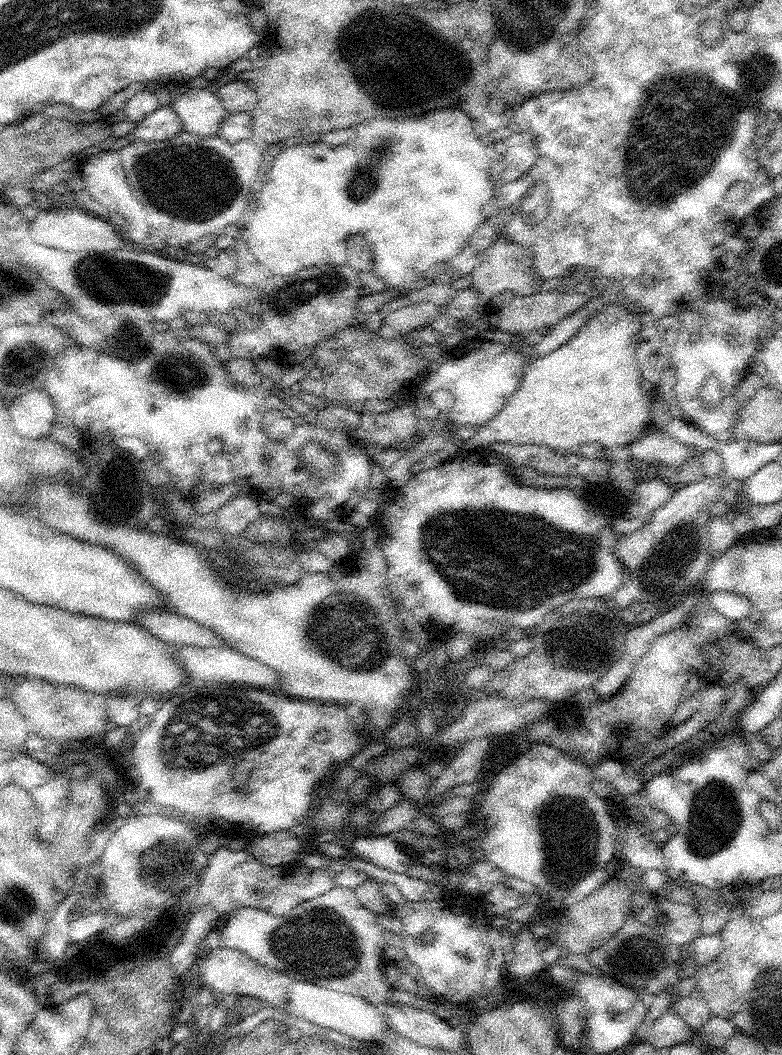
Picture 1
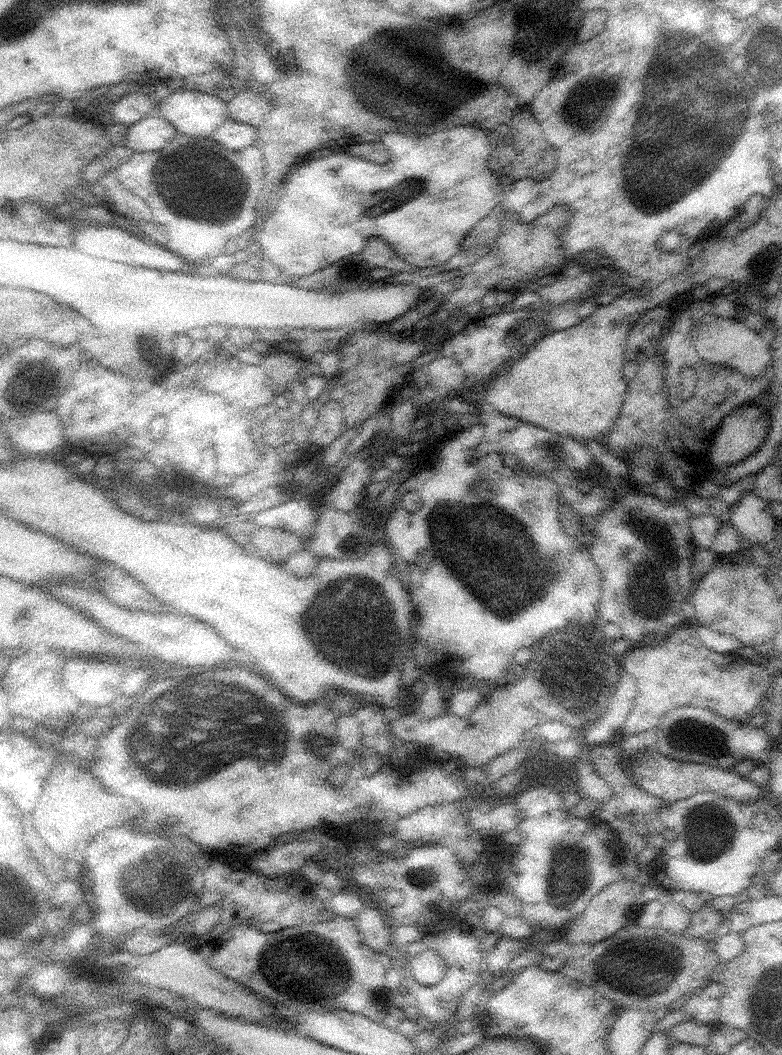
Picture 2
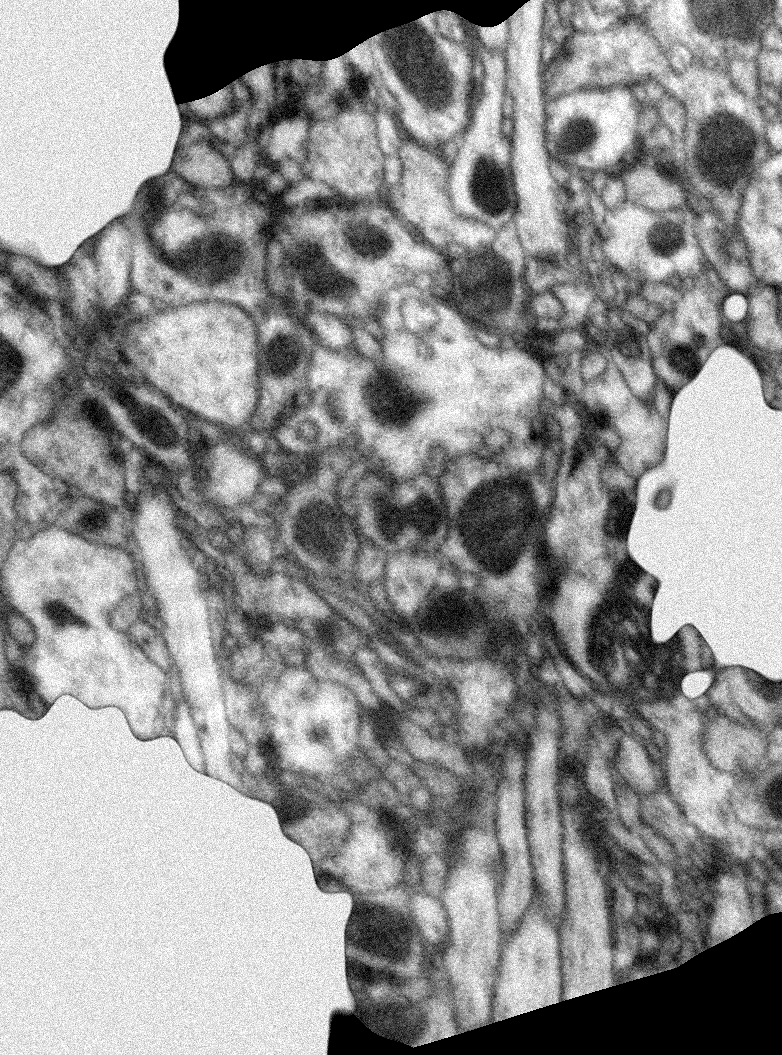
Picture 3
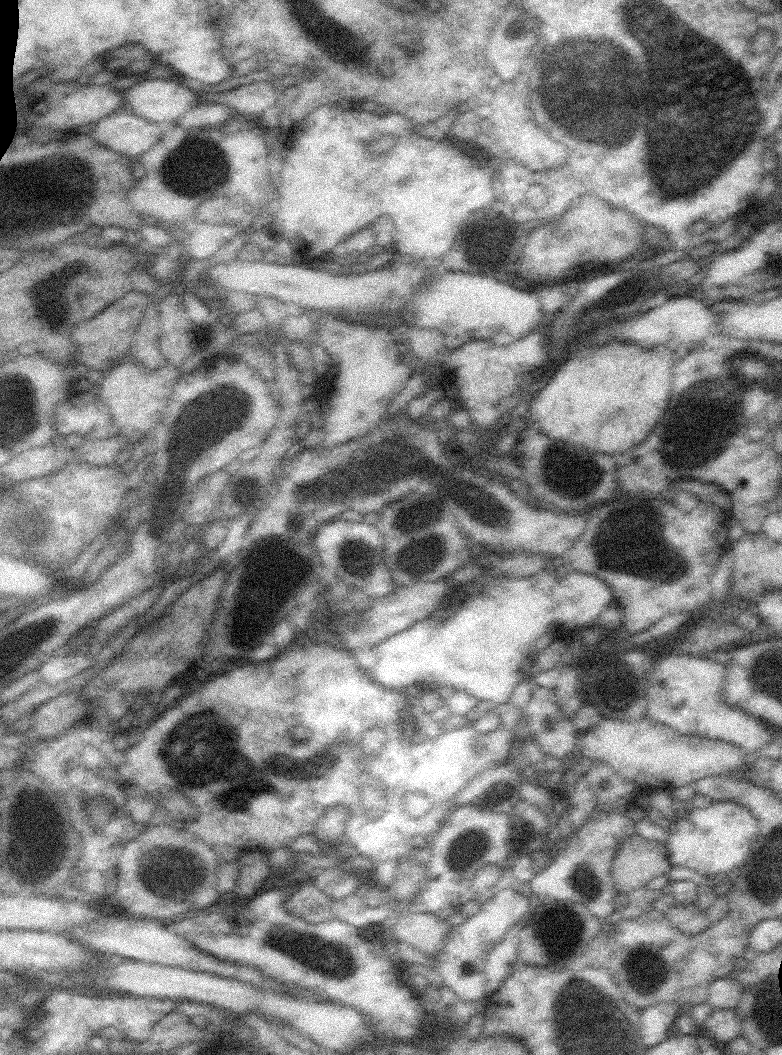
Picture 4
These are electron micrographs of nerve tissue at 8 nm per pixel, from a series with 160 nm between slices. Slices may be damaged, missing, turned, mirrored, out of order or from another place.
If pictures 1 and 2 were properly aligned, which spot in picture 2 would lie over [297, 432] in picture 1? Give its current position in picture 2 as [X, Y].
[299, 429]

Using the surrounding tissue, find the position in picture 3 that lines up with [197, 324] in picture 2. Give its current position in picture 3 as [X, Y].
[245, 784]

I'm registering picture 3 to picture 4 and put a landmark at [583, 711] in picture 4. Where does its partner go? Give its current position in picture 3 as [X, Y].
[525, 285]

